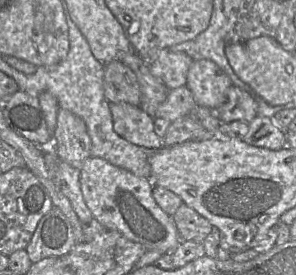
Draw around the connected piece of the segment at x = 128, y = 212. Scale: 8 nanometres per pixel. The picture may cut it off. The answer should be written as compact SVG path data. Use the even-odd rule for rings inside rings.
M90 156L80 168L80 186L93 217L106 229L142 244L146 250L172 252L181 242L172 216L156 203L151 179L139 177L98 157Z

